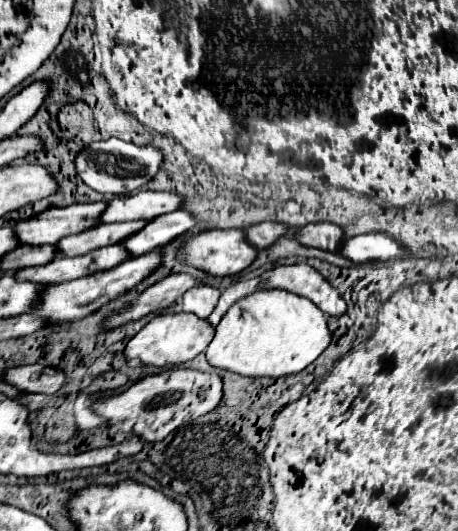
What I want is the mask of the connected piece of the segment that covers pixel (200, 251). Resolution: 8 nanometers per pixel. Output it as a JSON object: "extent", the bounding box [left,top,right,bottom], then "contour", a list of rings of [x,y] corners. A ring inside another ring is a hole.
{"extent":[179,229,259,277],"contour":[[[211,229],[211,231],[203,231],[191,239],[185,241],[185,247],[181,249],[179,257],[189,263],[195,265],[207,273],[211,273],[213,277],[225,277],[225,275],[237,275],[241,271],[245,271],[247,267],[251,267],[251,263],[257,259],[259,249],[253,247],[247,239],[245,233],[239,229]]]}

